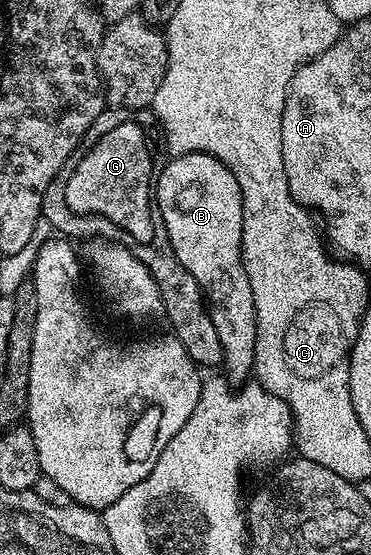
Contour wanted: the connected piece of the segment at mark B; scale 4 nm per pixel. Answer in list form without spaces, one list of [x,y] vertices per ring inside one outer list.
[[[196,152],[195,154],[183,154],[182,156],[172,157],[166,163],[165,168],[155,176],[155,208],[162,218],[163,226],[167,230],[167,238],[171,250],[175,250],[175,258],[179,258],[179,262],[183,266],[183,270],[187,270],[187,274],[191,274],[195,278],[195,282],[201,288],[203,299],[209,309],[209,317],[211,322],[215,322],[215,331],[219,333],[219,343],[223,345],[223,372],[230,381],[245,382],[253,376],[253,363],[255,362],[255,342],[257,341],[257,315],[255,314],[255,294],[251,294],[251,282],[247,282],[247,270],[241,261],[241,239],[243,238],[243,198],[239,190],[239,182],[235,182],[235,174],[231,174],[231,170],[227,170],[227,166],[223,166],[223,162],[216,160],[211,154],[203,154]]]

